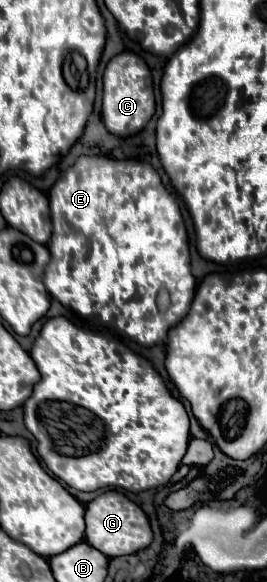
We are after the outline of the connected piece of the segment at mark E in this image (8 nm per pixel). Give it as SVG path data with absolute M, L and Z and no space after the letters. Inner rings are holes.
M81 155L51 187L49 191L49 211L51 211L51 225L53 225L53 235L49 241L49 253L51 253L51 261L43 273L43 283L47 287L47 291L65 307L71 307L73 311L77 311L83 317L99 317L105 325L115 327L117 333L137 341L139 345L151 347L157 343L163 343L167 339L167 331L169 327L177 325L189 311L193 293L195 293L195 277L191 275L191 259L189 259L189 243L187 243L187 231L185 231L185 223L181 217L181 211L177 207L177 203L173 201L173 197L165 191L165 187L161 185L159 175L151 169L151 165L133 161L133 159L125 159L125 161L117 161L117 159L109 159L109 157L87 157ZM103 229L107 233L107 243L99 243L99 237L103 235ZM95 243L99 243L99 251L95 251Z

